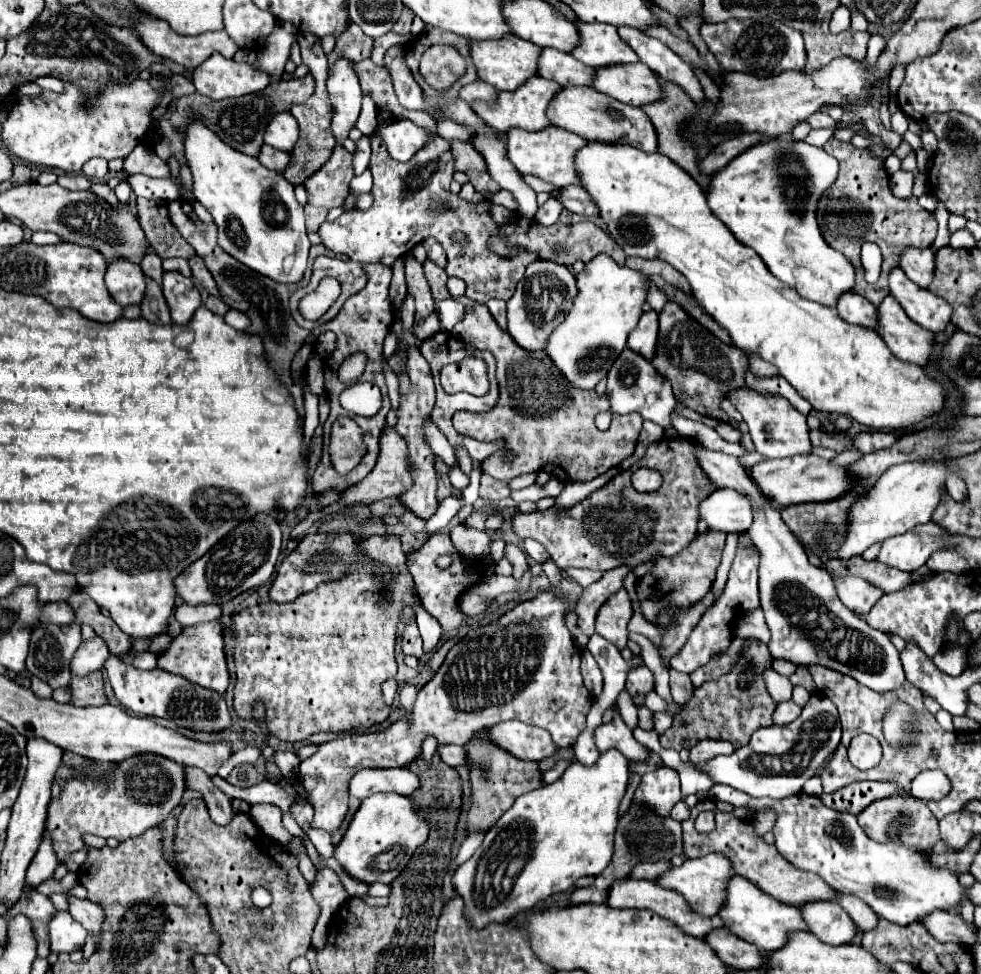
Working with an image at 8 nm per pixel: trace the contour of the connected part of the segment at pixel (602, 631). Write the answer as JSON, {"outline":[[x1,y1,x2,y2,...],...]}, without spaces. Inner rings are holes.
{"outline":[[621,588,619,592,611,594,609,600,599,608,595,632,623,650,627,646,627,622,631,616,631,600,627,596,627,590]]}

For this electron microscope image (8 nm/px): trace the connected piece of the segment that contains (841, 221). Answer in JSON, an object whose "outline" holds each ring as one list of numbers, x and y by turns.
{"outline":[[835,136,823,146,827,154,835,156,839,162,839,174,833,186,817,202,817,224,825,242,845,254,857,270,857,276,863,278,865,270,859,260,863,242,875,242,883,252,881,278,875,284,857,284,855,292,873,302,881,304,889,296,889,272,897,266,897,258,905,248,929,248,937,236,937,220,933,214,919,208,917,198,899,200,891,194,889,176,883,168,883,160,875,158,867,150,855,148,851,142,841,142]]}

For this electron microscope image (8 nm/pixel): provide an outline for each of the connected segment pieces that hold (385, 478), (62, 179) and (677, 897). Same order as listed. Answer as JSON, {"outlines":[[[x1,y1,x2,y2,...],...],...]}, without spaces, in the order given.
{"outlines":[[[385,428,379,446,381,446,381,452,379,452,375,468,365,476,365,480,361,480,359,484,351,486,349,490,345,490,341,494,341,504,345,504,345,506,356,505,357,522,362,522,371,516,371,504,377,500,389,498,389,496,399,496,401,492,405,492,411,486,411,474,407,468,407,442,395,430]],[[61,174,57,178,57,184,67,190,89,190,91,182,83,174]],[[623,878,619,882,613,884,613,888,609,890,609,898,607,898,607,904,611,908,637,908,637,910,653,910,655,914,675,922,681,930,685,930,687,934,693,934,697,938,703,938,707,934,711,934,713,930,717,928,723,928,725,924,721,922,719,916,713,916,713,918,705,918,697,912,691,910,691,906,685,902,685,898,681,898,681,894,669,890,669,888,663,888,659,884,653,884,649,880,631,880,631,878]]]}

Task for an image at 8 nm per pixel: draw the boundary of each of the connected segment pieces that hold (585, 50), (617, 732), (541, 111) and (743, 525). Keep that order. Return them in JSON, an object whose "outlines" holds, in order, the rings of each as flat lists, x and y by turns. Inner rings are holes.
{"outlines":[[[583,22,577,26,581,34,581,46,571,54,583,64,589,64,593,68,607,68,615,64,633,64,639,60,633,48,619,38,615,26]],[[619,712,613,716,613,720,609,724,601,724,595,730,595,744,597,744,599,752,611,750,611,748,621,750,621,754,625,754,625,758,631,762,647,762,647,758,651,754,643,744,639,744,633,738,633,732,625,726]],[[531,78,527,80,521,88,517,88,515,92,499,92,497,96,497,104,495,106,485,106,485,102,475,102,473,108,475,112,489,122,489,126,493,126,495,130,507,132,511,128,521,128,521,130,529,130,529,132,537,132,543,130,545,126,551,126,547,120,547,106,553,98,553,94,557,94,557,90,561,90,561,86,557,86,557,82,553,80,545,80,545,78]],[[721,488,713,492,701,502,699,510,701,520,713,530,747,532,753,524,751,500,733,488]]]}

